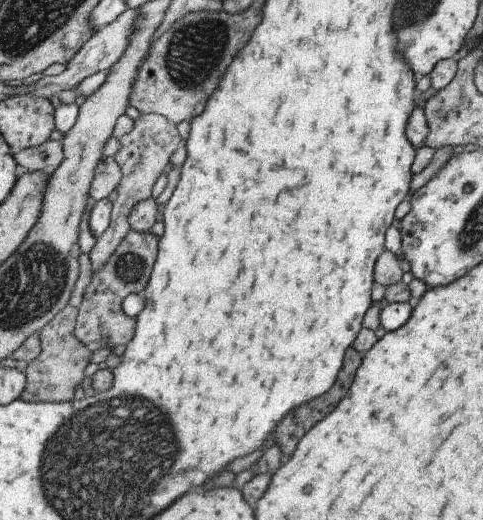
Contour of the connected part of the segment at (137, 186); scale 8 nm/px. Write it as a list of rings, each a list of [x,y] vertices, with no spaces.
[[[140,114],[133,121],[132,129],[118,140],[119,148],[112,158],[120,168],[121,178],[115,189],[117,197],[112,202],[109,227],[96,239],[94,249],[88,253],[92,274],[101,270],[111,256],[110,252],[130,229],[127,217],[132,207],[141,200],[149,198],[154,181],[164,171],[170,157],[182,147],[182,140],[178,136],[175,124],[158,114]]]

